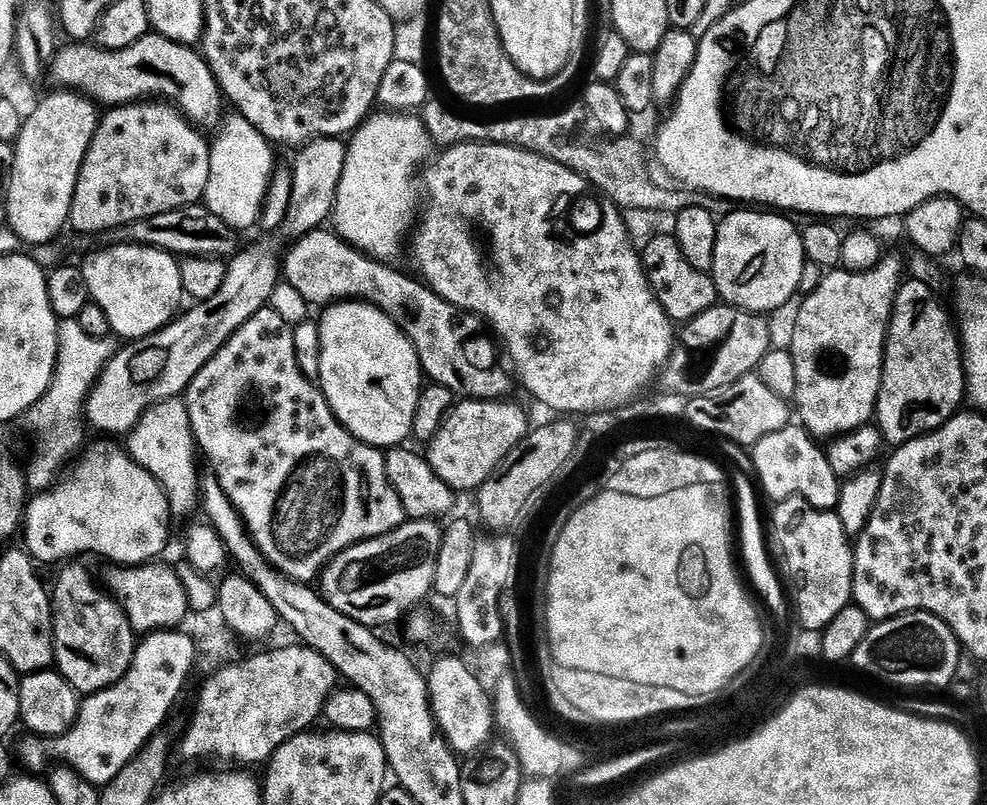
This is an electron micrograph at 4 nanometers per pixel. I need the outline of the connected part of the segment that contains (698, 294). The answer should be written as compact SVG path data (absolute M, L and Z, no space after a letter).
M675 235L650 237L648 245L642 248L642 259L644 272L654 290L656 301L672 321L687 322L716 307L718 293L715 280L709 273L694 270L694 266L690 266L690 261L687 260L686 254L682 254L682 246L678 246Z

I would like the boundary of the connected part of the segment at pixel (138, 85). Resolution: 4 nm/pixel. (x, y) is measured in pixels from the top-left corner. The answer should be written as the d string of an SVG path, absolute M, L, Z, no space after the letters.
M155 30L146 38L138 38L138 42L126 50L111 52L92 42L72 42L67 46L69 48L61 47L57 51L50 69L51 79L56 79L61 89L79 90L110 106L159 98L179 108L191 124L208 134L215 133L226 119L226 101L220 83L195 47L174 42Z

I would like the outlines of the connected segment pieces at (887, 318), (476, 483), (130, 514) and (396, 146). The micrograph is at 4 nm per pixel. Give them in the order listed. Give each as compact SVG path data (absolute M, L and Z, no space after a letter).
M885 255L880 264L865 272L847 272L845 270L825 271L820 285L805 298L796 312L796 325L792 328L792 345L790 351L794 358L794 374L798 374L798 390L794 397L794 408L800 411L799 423L812 433L813 437L828 436L827 438L839 438L850 432L857 432L859 428L865 427L875 417L876 399L880 397L880 383L882 382L882 370L884 369L884 344L888 341L888 324L892 321L892 311L896 305L896 295L900 285L906 279L906 264L903 259Z
M508 398L499 400L461 399L444 417L444 424L434 434L434 438L427 441L426 455L434 474L438 474L438 478L442 478L442 482L446 482L446 486L453 488L456 493L475 493L495 474L496 469L504 460L508 459L510 453L528 437L530 431L528 416L524 413L522 405L511 404L510 401L511 399Z
M116 442L108 443L112 444L94 445L88 457L68 477L65 475L55 487L35 495L28 502L22 521L22 544L28 555L41 565L59 565L73 558L82 558L86 552L105 556L116 566L151 564L163 557L160 555L168 544L168 527L174 523L172 505L168 502L164 487L121 445L119 448Z
M387 110L381 111L380 114L381 116L379 114L370 116L350 137L350 143L347 145L346 166L338 182L334 231L346 243L360 252L365 252L367 256L372 256L375 260L392 262L403 248L405 251L406 241L417 223L418 213L422 208L422 192L418 187L416 168L423 169L429 163L434 145L419 115Z

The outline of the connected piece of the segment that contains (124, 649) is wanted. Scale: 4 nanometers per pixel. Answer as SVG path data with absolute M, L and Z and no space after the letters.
M65 563L56 576L56 589L53 587L50 592L56 638L54 664L76 692L91 694L117 684L128 673L136 656L138 633L116 597L101 585L100 589L91 570L82 563Z

